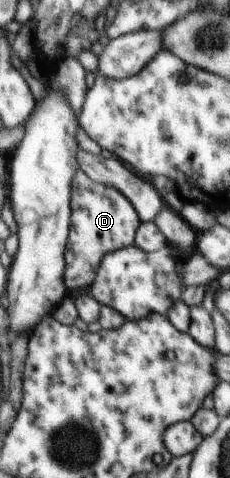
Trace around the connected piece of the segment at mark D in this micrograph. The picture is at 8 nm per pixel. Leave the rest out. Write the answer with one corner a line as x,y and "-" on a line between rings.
83,170
77,175
77,187
73,187
73,235
68,237
69,251
65,251
65,283
75,294
87,291
96,281
105,255
136,242
139,217
135,208
119,189
93,181

